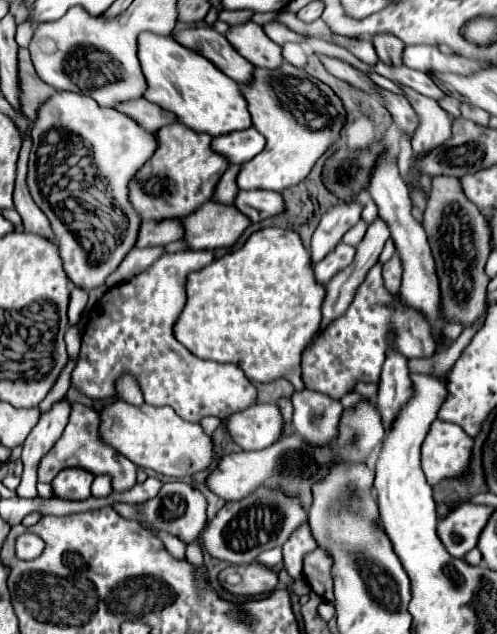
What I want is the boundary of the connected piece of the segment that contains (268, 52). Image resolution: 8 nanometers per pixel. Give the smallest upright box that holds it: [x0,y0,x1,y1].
[226,22,284,68]

